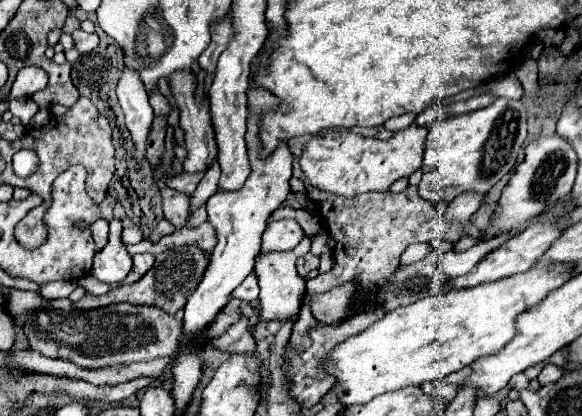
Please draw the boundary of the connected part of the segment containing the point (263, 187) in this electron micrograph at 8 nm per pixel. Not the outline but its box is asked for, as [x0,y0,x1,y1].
[185,88,291,336]

